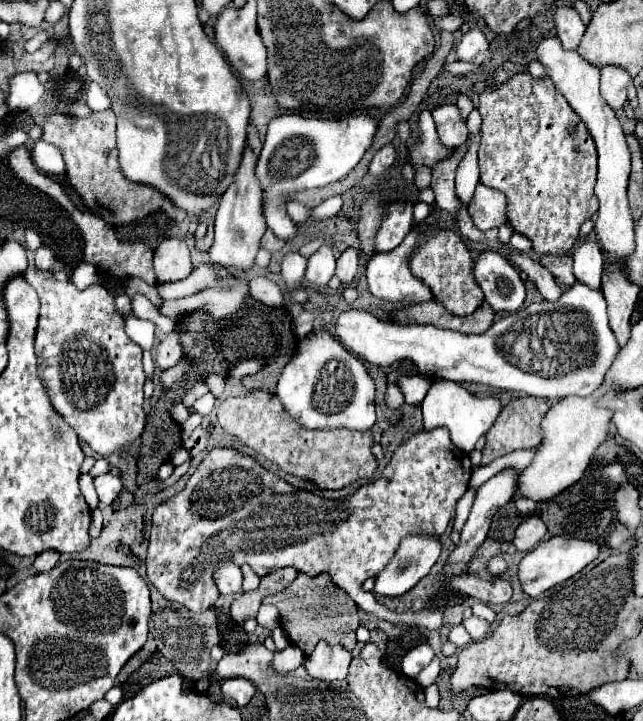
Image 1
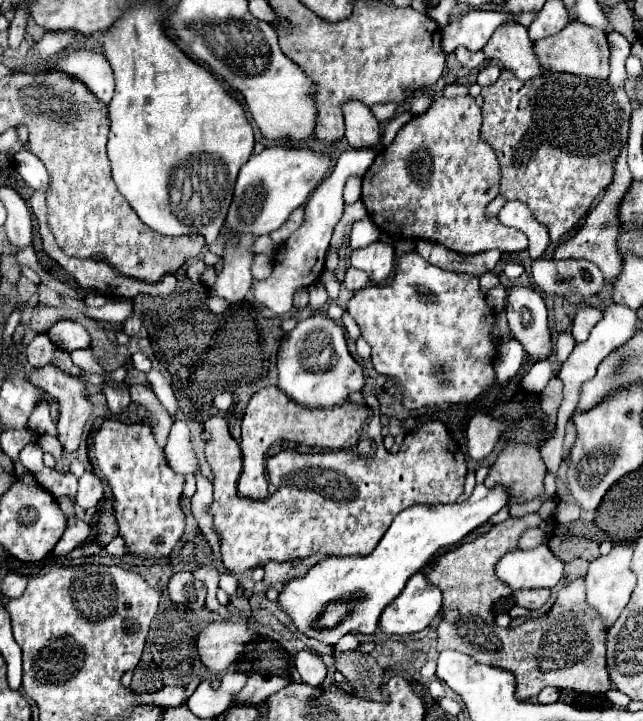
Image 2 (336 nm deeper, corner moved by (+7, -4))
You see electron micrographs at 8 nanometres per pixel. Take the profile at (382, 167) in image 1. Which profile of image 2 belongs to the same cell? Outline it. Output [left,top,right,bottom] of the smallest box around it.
[342,100,382,148]

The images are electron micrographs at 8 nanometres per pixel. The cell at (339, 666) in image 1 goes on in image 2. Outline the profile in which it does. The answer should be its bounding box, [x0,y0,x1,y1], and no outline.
[234,674,288,704]

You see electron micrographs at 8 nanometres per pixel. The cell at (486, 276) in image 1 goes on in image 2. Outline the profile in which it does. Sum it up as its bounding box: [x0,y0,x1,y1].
[506,286,554,360]

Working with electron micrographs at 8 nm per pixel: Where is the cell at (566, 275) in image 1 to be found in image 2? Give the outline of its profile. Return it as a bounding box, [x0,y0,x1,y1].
[572,306,602,342]

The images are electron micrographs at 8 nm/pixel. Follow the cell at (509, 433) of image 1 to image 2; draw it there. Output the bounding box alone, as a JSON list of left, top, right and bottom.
[484,444,556,502]

